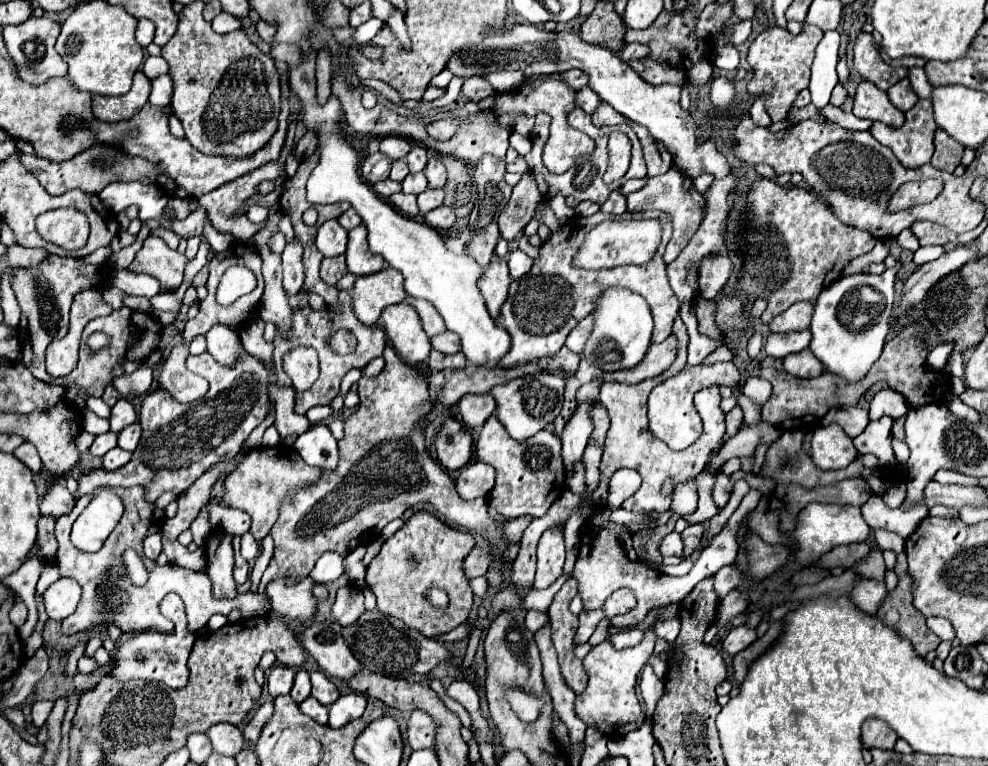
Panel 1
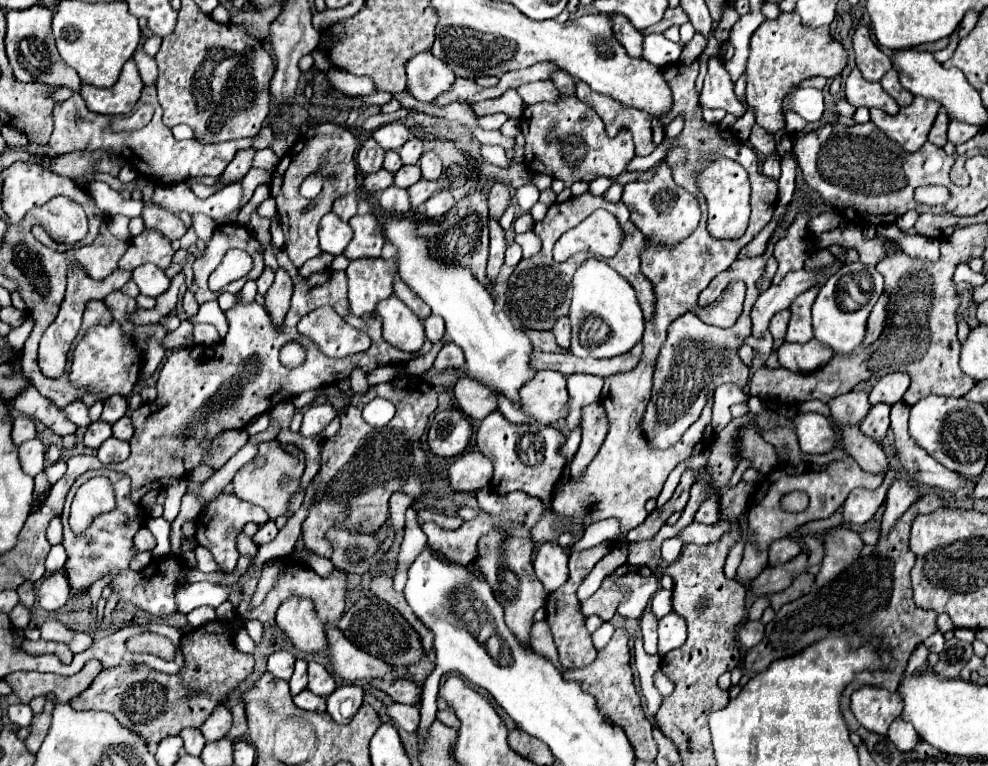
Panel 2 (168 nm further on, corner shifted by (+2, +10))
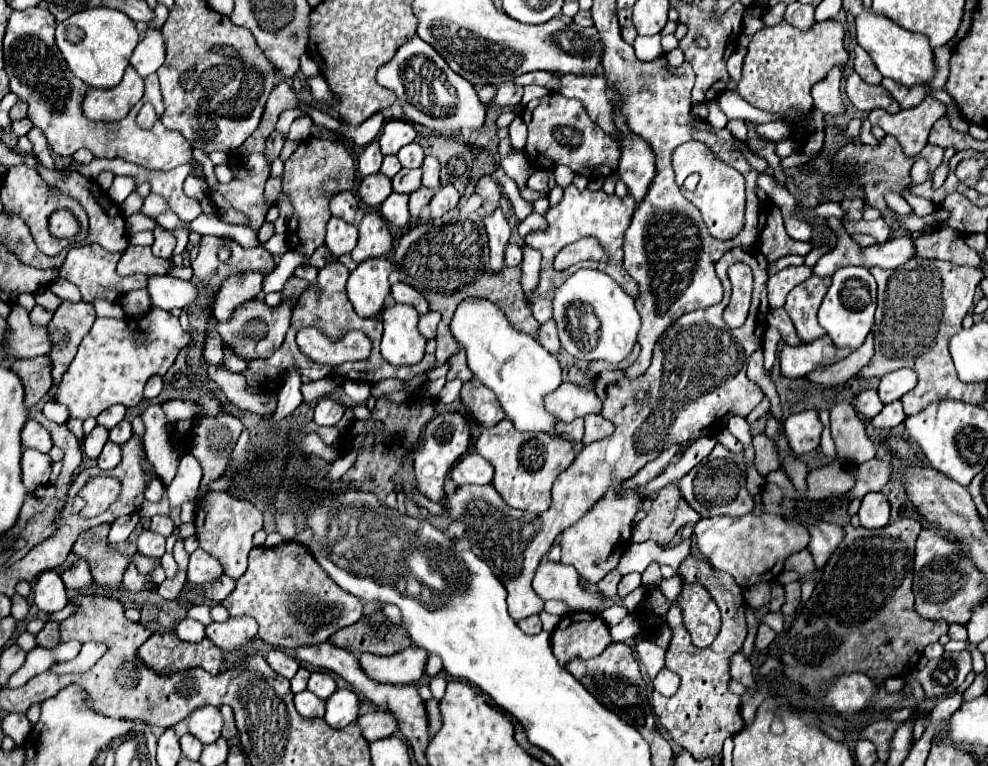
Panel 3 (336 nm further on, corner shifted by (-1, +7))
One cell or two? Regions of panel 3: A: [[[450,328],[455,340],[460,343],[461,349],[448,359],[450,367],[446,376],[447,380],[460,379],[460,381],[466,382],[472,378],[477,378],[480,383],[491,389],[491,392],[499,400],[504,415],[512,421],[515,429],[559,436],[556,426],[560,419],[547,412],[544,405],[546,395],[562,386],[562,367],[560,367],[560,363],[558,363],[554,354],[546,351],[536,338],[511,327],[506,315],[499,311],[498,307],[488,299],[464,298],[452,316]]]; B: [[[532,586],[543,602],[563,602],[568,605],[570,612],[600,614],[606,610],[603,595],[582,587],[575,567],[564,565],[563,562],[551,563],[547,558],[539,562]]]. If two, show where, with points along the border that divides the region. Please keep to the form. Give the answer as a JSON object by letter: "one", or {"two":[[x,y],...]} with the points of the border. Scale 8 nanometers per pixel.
{"A":{"two":[[461,348],[465,352],[468,369],[474,377]]},"B":"one"}

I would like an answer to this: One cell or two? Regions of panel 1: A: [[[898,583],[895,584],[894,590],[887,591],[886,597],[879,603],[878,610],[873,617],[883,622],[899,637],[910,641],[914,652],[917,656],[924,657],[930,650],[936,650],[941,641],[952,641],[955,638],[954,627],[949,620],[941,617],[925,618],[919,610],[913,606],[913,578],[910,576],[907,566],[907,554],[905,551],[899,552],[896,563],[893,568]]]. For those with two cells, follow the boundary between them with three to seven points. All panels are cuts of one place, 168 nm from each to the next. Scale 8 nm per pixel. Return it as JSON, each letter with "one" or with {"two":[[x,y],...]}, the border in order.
{"A":{"two":[[927,619],[927,627],[940,641]]}}

